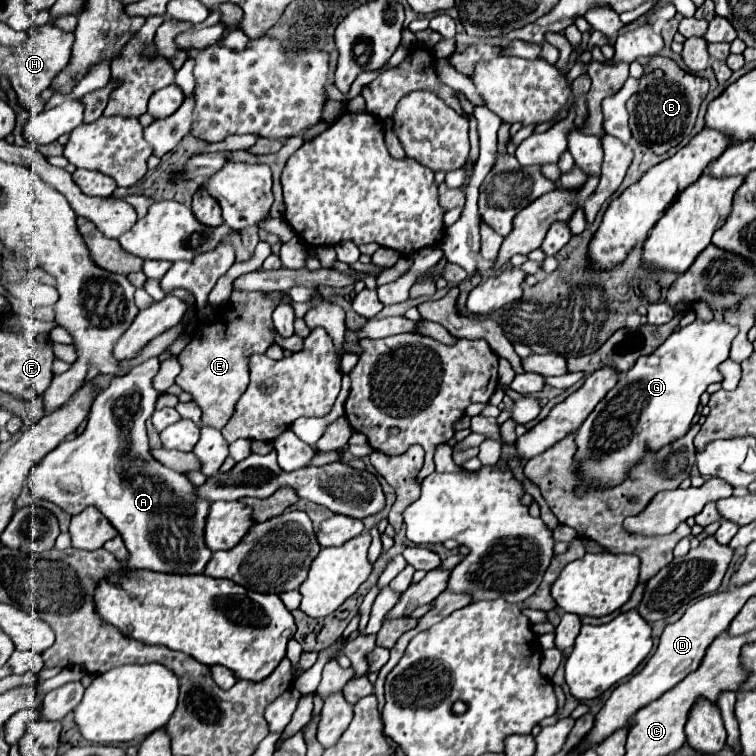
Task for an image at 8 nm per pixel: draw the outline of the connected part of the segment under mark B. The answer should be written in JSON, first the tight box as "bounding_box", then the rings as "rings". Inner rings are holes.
{"bounding_box":[626,55,708,155],"rings":[[[654,55],[654,57],[652,57],[652,59],[650,59],[650,61],[648,61],[648,63],[646,63],[646,67],[644,67],[644,73],[646,73],[646,75],[642,75],[642,77],[640,77],[640,85],[638,85],[638,91],[636,91],[636,93],[634,93],[634,95],[632,95],[632,97],[630,97],[630,99],[628,99],[628,103],[626,103],[626,109],[628,109],[628,113],[630,113],[630,131],[632,131],[632,137],[634,137],[634,139],[636,139],[636,141],[638,141],[638,143],[640,143],[640,145],[646,145],[646,147],[650,147],[650,149],[652,149],[652,151],[654,151],[654,153],[656,153],[656,155],[664,155],[664,153],[668,153],[668,151],[670,151],[670,149],[680,149],[680,147],[684,147],[684,145],[686,145],[686,143],[688,143],[688,141],[690,141],[690,133],[692,133],[692,129],[694,129],[694,123],[696,123],[696,117],[698,117],[698,109],[700,109],[700,103],[702,103],[702,101],[704,101],[704,97],[706,97],[706,95],[708,95],[708,81],[706,81],[706,79],[700,79],[700,77],[696,77],[696,75],[690,75],[690,73],[686,73],[686,71],[684,71],[684,69],[680,69],[680,67],[678,67],[678,65],[676,65],[676,63],[674,63],[674,61],[672,61],[672,59],[668,59],[668,57],[660,57],[660,55]],[[656,69],[660,69],[660,71],[664,71],[664,83],[662,83],[662,79],[648,79],[648,77],[646,77],[646,75],[648,75],[648,73],[652,73],[652,71],[656,71]]]}

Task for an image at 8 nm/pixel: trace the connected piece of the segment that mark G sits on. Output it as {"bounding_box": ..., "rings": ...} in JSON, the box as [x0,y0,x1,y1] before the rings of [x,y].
{"bounding_box":[576,319,738,493],"rings":[[[696,319],[688,327],[674,331],[654,353],[640,357],[630,371],[622,373],[614,389],[610,389],[576,431],[576,461],[584,481],[578,493],[584,493],[592,481],[598,481],[600,487],[618,485],[632,463],[638,463],[646,455],[646,445],[658,451],[658,447],[686,435],[700,395],[708,385],[722,383],[718,365],[728,359],[730,343],[736,335],[738,327],[734,325]]]}

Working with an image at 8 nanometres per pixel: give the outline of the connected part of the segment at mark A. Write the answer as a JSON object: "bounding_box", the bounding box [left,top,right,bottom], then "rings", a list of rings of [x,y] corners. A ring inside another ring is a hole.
{"bounding_box":[28,357,212,575],"rings":[[[152,357],[136,365],[130,375],[124,375],[122,379],[112,379],[108,389],[104,389],[92,403],[86,431],[72,441],[62,441],[40,463],[36,463],[28,475],[28,489],[34,499],[56,503],[62,511],[70,515],[78,515],[86,507],[96,507],[120,533],[128,549],[128,571],[150,569],[158,573],[198,575],[204,573],[204,567],[212,557],[212,551],[204,543],[204,525],[212,503],[198,497],[196,485],[184,473],[164,467],[150,455],[144,423],[154,413],[154,405],[158,399],[158,393],[152,387],[152,377],[158,373],[158,369],[160,361],[157,357]],[[110,483],[118,485],[122,493],[112,497],[108,493]]]}

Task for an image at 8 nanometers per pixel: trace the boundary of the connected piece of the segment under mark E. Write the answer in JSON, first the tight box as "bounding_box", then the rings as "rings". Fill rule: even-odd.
{"bounding_box":[176,289,292,429],"rings":[[[234,289],[228,303],[214,311],[214,319],[198,327],[190,337],[190,343],[178,355],[182,365],[176,385],[192,395],[192,401],[202,409],[202,423],[214,429],[222,429],[232,417],[238,399],[248,387],[250,371],[248,359],[254,353],[266,353],[274,343],[274,323],[272,311],[280,303],[292,303],[288,293],[278,299],[270,299],[262,291],[238,291]]]}

